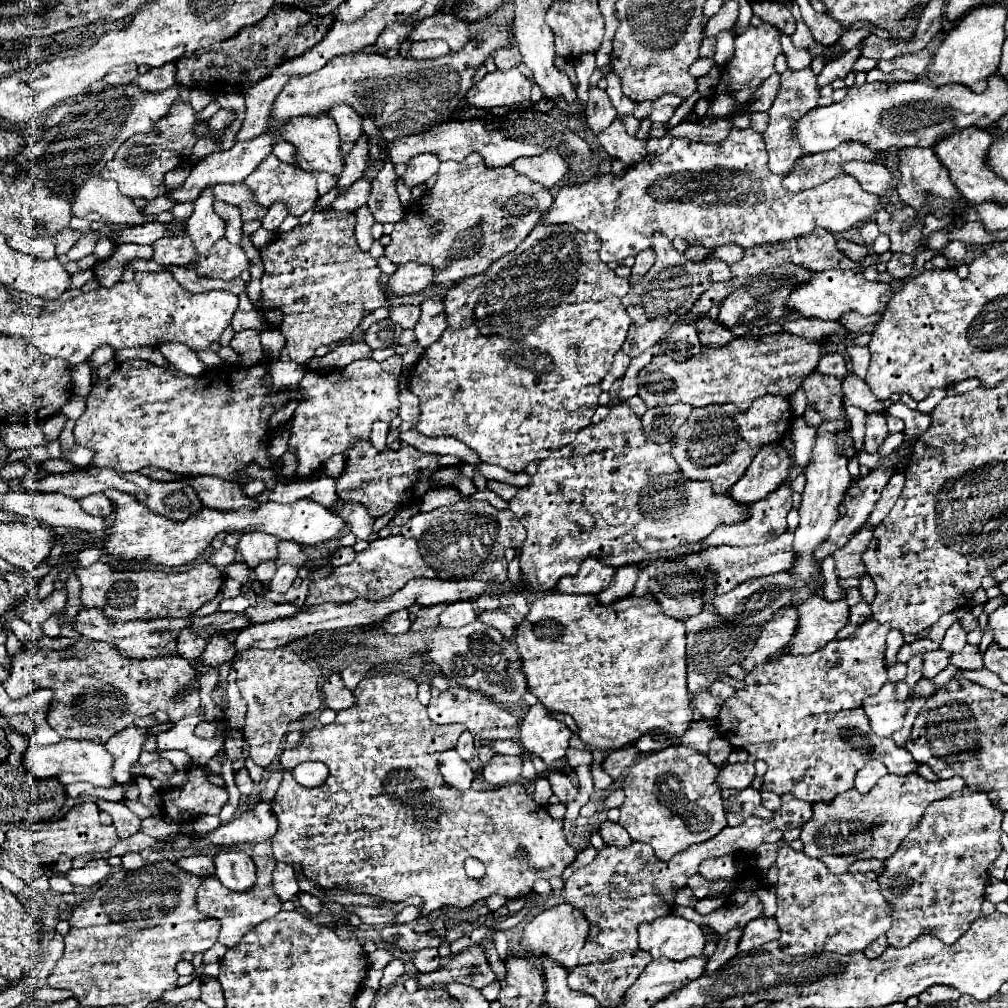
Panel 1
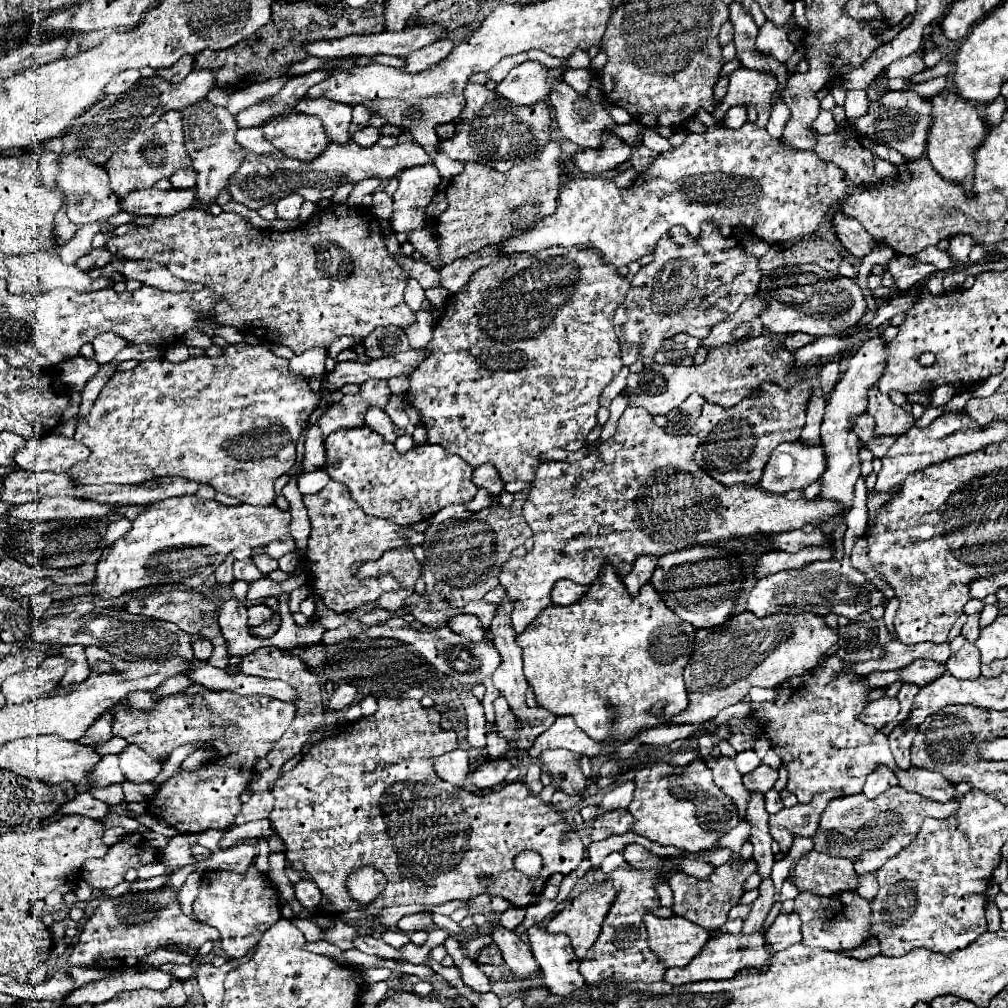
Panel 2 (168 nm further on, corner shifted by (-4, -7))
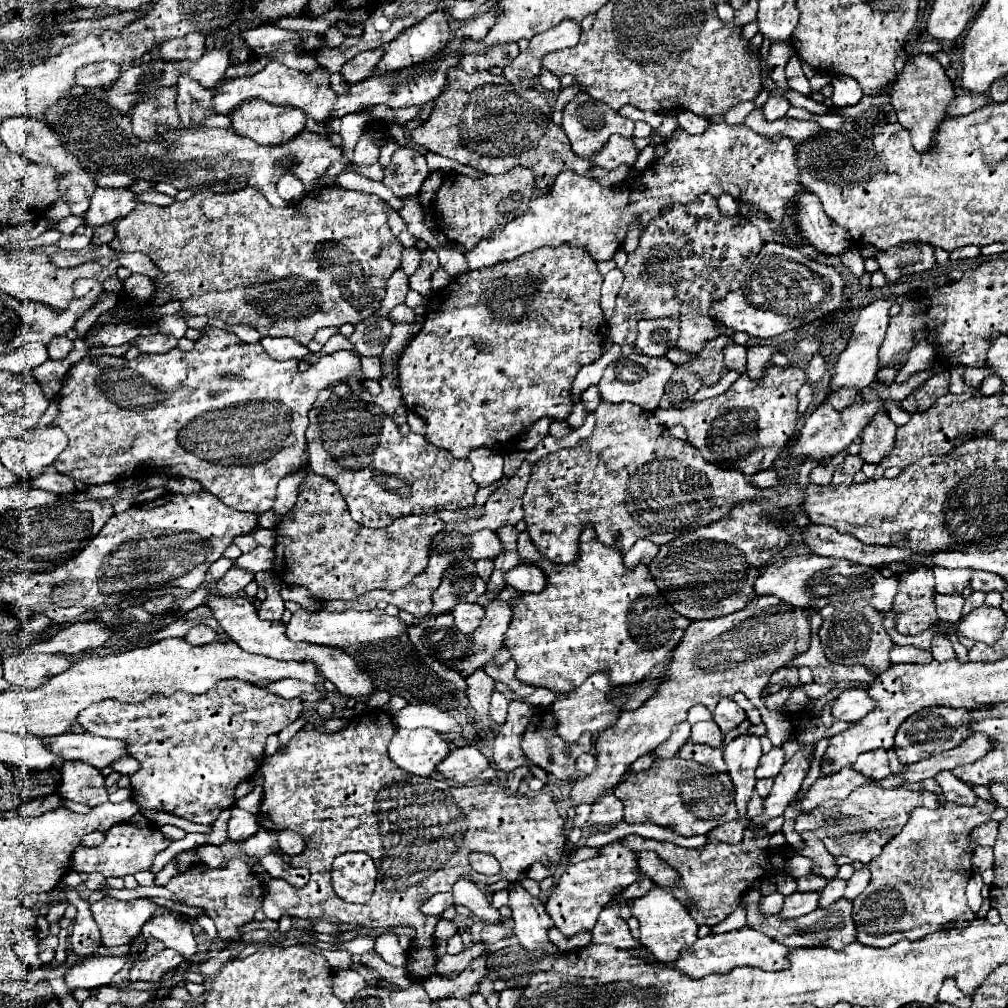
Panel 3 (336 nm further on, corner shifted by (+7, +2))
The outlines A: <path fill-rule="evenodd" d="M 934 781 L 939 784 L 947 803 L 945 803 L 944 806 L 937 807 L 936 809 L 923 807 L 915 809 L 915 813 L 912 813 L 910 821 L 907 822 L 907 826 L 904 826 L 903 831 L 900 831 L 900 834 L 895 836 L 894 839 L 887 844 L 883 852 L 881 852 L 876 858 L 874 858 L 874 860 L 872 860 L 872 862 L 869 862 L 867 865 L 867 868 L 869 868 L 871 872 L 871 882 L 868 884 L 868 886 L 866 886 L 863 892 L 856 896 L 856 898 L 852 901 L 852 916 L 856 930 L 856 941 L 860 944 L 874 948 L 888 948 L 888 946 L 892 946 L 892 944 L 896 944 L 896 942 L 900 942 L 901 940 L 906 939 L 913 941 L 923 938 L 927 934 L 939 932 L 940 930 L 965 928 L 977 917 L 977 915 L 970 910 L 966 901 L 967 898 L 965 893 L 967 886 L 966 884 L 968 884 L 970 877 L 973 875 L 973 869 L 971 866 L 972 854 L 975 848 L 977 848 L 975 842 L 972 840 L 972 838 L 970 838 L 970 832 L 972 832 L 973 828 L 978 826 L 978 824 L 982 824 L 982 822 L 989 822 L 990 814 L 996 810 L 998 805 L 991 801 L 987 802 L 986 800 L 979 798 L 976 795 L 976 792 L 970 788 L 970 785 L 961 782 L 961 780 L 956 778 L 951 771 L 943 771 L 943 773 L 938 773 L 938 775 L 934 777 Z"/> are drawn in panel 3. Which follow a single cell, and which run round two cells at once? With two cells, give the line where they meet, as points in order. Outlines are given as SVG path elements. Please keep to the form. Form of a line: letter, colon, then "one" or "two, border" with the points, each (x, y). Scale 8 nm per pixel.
A: two, border (978, 797), (973, 805), (957, 804), (954, 801), (947, 802)

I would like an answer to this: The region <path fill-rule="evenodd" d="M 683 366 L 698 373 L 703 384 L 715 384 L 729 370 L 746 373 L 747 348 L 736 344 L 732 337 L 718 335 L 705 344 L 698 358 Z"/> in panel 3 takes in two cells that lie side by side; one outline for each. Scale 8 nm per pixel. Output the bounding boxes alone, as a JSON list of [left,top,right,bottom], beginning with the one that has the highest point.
[[683,336,733,384],[723,342,747,374]]

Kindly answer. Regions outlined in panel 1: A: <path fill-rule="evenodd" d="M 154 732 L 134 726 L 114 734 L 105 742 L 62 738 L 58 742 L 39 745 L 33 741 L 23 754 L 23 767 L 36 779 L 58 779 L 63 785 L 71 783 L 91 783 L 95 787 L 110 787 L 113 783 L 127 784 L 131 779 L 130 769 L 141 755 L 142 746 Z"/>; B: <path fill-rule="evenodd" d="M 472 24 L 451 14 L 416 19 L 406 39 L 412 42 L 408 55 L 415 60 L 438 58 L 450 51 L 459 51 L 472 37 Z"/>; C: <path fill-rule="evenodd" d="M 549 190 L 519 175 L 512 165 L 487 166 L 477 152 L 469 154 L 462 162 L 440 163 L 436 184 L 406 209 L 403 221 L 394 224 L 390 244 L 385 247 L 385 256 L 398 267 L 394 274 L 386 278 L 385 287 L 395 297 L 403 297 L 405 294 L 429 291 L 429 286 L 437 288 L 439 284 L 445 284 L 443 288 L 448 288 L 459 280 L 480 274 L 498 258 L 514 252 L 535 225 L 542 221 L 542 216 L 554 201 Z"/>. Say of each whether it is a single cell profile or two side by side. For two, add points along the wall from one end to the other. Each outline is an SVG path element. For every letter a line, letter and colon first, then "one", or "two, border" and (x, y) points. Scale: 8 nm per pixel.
A: two, border (104, 744), (103, 746), (112, 757), (110, 774), (115, 781)
B: two, border (412, 43), (414, 41), (437, 38), (442, 39), (450, 50)
C: two, border (398, 265), (408, 261), (424, 262), (432, 265), (434, 267), (434, 285)

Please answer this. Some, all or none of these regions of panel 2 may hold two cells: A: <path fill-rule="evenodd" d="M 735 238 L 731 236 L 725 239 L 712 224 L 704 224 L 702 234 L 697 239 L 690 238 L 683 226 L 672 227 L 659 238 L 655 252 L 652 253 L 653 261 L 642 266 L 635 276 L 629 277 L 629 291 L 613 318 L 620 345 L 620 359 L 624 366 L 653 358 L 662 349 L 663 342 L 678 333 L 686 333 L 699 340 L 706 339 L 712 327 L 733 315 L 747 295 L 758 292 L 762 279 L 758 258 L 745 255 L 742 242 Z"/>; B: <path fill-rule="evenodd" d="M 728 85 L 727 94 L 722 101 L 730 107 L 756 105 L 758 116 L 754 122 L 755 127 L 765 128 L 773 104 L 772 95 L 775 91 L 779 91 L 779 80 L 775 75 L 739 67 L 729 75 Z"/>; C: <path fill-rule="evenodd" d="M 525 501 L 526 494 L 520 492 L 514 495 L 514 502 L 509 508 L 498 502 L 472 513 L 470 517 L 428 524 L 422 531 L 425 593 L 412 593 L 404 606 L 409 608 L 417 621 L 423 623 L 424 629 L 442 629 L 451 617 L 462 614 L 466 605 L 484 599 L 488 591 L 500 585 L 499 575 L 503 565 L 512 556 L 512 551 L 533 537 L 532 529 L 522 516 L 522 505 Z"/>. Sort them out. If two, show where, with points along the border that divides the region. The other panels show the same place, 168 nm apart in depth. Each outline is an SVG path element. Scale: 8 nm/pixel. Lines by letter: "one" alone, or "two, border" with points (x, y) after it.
A: one
B: one
C: one

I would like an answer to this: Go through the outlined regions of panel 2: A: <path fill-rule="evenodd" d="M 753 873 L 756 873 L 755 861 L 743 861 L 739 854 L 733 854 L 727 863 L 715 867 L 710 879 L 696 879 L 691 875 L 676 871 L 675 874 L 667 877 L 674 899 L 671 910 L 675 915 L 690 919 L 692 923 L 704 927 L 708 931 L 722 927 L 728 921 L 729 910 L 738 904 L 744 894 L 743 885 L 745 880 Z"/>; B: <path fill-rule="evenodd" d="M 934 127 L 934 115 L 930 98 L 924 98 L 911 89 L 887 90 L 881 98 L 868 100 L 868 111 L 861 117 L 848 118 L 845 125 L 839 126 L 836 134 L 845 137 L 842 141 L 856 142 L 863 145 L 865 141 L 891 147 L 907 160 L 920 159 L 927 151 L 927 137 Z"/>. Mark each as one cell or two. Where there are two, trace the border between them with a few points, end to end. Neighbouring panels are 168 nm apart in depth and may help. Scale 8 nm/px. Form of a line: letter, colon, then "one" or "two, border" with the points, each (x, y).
A: one
B: one

